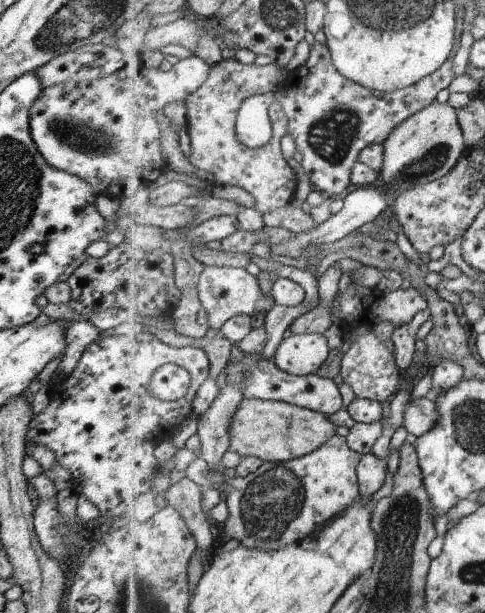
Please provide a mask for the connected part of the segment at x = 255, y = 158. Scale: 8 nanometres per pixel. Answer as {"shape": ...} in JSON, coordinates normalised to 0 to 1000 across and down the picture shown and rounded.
{"shape":[[[435,96],[433,124],[429,131],[388,160],[386,173],[386,210],[392,225],[390,261],[404,277],[408,289],[433,303],[487,303],[511,313],[524,323],[524,341],[538,349],[581,339],[596,333],[610,313],[614,294],[610,281],[598,274],[581,251],[581,225],[594,219],[594,189],[581,179],[581,170],[565,165],[555,178],[559,196],[563,197],[563,225],[540,241],[520,243],[503,235],[495,235],[491,219],[487,219],[487,202],[491,197],[491,179],[515,157],[563,153],[569,140],[577,135],[577,113],[563,101],[548,108],[536,104],[499,104],[491,98]]]}

